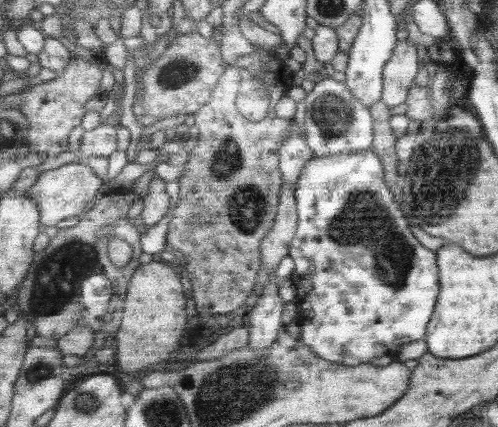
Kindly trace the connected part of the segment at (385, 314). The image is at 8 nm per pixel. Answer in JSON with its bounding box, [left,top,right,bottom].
[289,150,439,366]

